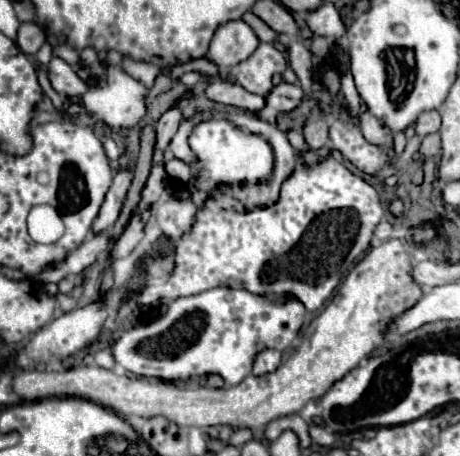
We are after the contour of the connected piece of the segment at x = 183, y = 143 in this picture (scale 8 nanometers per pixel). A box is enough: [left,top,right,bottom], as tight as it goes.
[169,119,197,165]

